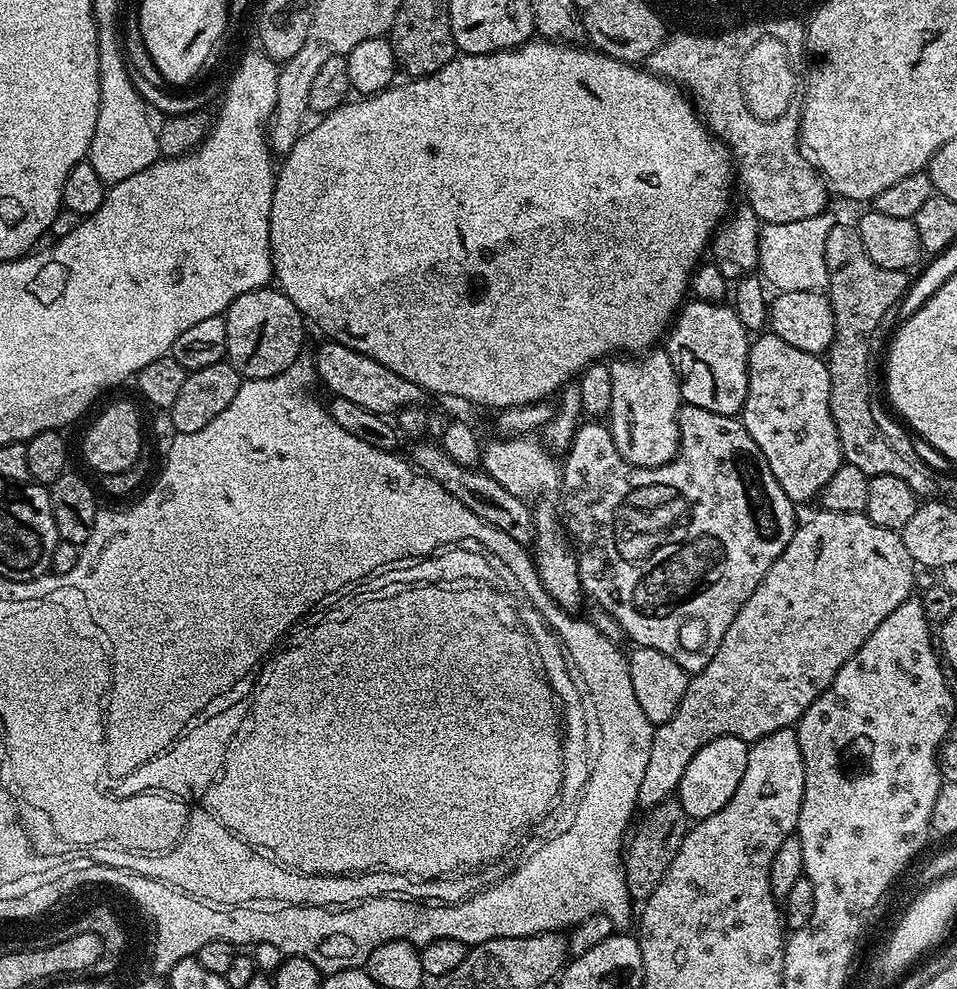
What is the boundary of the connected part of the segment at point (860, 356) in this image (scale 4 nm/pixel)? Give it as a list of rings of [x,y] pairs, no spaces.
[[[840,222],[833,223],[830,234],[826,234],[826,270],[828,271],[828,287],[826,289],[826,295],[830,306],[834,310],[834,342],[828,347],[826,353],[826,363],[828,366],[828,373],[830,374],[830,414],[834,418],[834,426],[838,430],[838,442],[840,443],[840,455],[843,463],[850,466],[858,466],[858,470],[862,470],[867,476],[877,476],[878,474],[894,474],[894,478],[902,478],[906,482],[906,486],[910,486],[910,490],[916,492],[917,497],[928,498],[933,495],[932,492],[936,488],[937,477],[931,468],[928,468],[924,464],[922,458],[915,453],[914,440],[911,435],[906,431],[905,425],[901,423],[895,415],[888,416],[889,409],[887,407],[878,407],[880,402],[879,398],[882,398],[882,388],[876,385],[876,376],[872,373],[872,335],[880,328],[880,323],[897,307],[900,301],[905,296],[905,292],[908,291],[910,285],[910,276],[907,271],[899,272],[898,270],[886,270],[882,266],[878,266],[874,262],[870,262],[870,254],[866,254],[866,250],[862,246],[862,238],[859,231],[855,227],[852,228],[848,224],[840,224]]]

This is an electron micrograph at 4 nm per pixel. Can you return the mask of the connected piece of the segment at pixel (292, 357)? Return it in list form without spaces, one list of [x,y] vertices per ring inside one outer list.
[[[279,287],[250,290],[250,294],[234,298],[223,318],[226,322],[228,347],[226,359],[239,370],[244,380],[274,378],[301,359],[306,318]]]

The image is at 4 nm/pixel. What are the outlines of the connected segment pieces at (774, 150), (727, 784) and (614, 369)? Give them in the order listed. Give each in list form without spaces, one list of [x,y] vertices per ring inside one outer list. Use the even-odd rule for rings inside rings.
[[[740,120],[740,132],[732,132],[732,136],[728,136],[728,151],[734,161],[734,180],[738,185],[738,192],[744,195],[743,203],[750,210],[754,210],[757,220],[764,224],[781,224],[782,222],[802,222],[802,218],[814,218],[821,215],[825,211],[824,208],[828,204],[828,196],[830,197],[830,189],[823,176],[813,168],[808,159],[804,157],[800,146],[800,120],[780,120],[780,124],[756,124],[756,120]]]
[[[719,736],[694,758],[686,766],[686,774],[682,774],[680,787],[678,789],[678,799],[682,810],[693,820],[705,820],[710,818],[710,814],[718,814],[730,798],[734,798],[734,790],[738,790],[738,782],[742,782],[742,774],[746,774],[746,758],[748,757],[749,741],[738,738],[737,736]]]
[[[649,350],[643,354],[637,355],[635,358],[616,358],[608,364],[608,369],[610,370],[612,385],[610,386],[610,410],[608,411],[607,419],[610,421],[614,446],[618,446],[618,454],[622,456],[624,461],[627,462],[631,468],[657,468],[663,464],[668,464],[676,457],[676,452],[680,448],[678,414],[682,407],[682,401],[680,399],[680,379],[676,373],[676,366],[669,358],[667,351]]]

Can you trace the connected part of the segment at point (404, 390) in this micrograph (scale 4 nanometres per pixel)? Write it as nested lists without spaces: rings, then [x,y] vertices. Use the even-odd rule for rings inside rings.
[[[324,342],[324,345],[317,350],[314,372],[315,375],[316,372],[320,375],[320,380],[329,388],[329,393],[346,398],[350,402],[354,402],[354,406],[362,406],[362,410],[370,410],[374,414],[385,418],[391,417],[393,414],[399,414],[406,408],[424,406],[424,403],[430,400],[429,393],[425,392],[424,389],[419,388],[414,382],[394,374],[394,370],[386,370],[386,366],[382,366],[382,362],[374,362],[374,358],[366,358],[366,354],[358,354],[358,350],[350,350],[346,346],[335,342]]]

